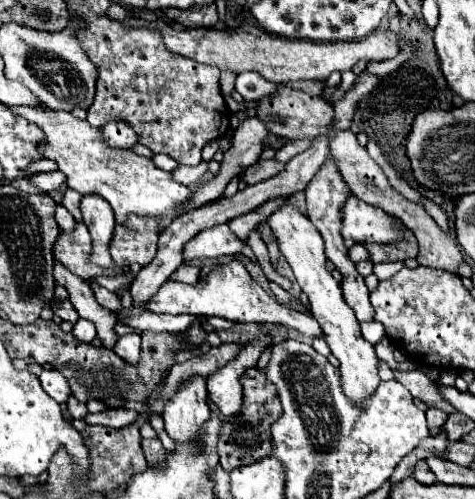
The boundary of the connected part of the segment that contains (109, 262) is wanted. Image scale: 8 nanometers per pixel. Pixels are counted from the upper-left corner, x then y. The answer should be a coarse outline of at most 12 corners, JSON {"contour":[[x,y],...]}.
{"contour":[[96,194],[80,200],[82,222],[94,242],[90,260],[110,268],[108,254],[114,232],[114,212]]}

